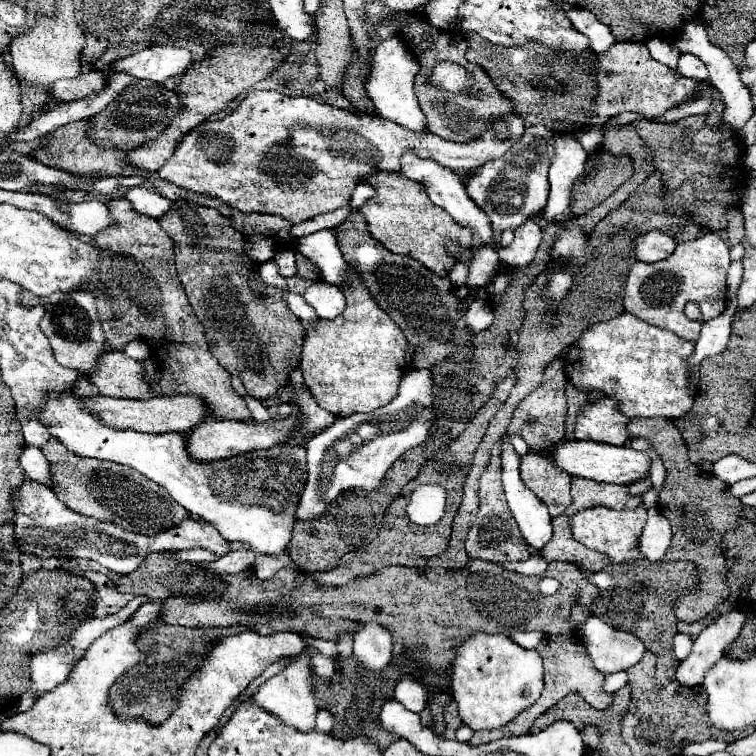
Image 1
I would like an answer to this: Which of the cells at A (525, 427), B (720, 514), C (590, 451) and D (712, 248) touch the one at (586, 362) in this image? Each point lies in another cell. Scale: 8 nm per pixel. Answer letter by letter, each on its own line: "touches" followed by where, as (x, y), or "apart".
A: touches (564, 369)
B: touches (651, 417)
C: apart
D: touches (659, 327)

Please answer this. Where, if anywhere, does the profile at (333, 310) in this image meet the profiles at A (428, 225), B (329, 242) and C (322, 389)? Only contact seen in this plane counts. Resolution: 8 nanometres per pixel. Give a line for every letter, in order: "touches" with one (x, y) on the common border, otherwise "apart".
A: apart
B: touches (330, 284)
C: touches (343, 309)

